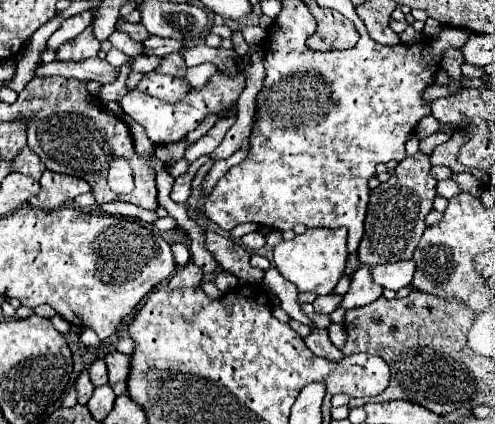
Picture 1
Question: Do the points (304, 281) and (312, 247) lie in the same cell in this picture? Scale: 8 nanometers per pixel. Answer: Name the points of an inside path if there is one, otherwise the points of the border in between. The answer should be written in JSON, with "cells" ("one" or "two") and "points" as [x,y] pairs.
{"cells":"one","points":[[310,264]]}

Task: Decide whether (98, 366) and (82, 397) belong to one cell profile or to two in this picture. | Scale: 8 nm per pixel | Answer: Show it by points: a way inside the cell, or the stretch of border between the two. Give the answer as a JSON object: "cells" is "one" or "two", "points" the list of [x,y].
{"cells":"two","points":[[88,370],[90,381],[93,383],[93,386],[96,387]]}

